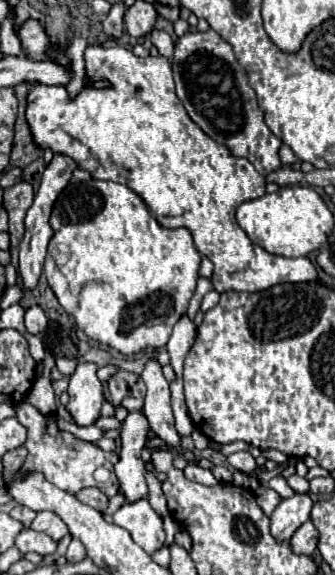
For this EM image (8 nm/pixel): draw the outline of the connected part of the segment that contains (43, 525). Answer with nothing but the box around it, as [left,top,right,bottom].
[31,512,69,542]

